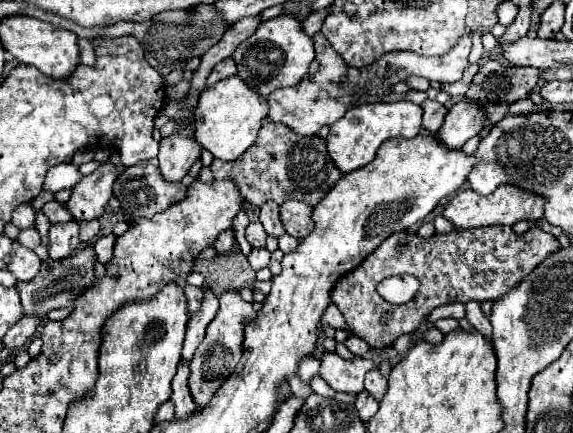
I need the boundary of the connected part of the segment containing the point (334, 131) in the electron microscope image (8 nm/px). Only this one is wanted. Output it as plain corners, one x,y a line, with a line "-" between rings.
378,102
378,104
362,104
358,108
350,108
338,122
330,126
330,134
326,138
328,154
338,166
342,174
358,170
374,160
376,150
390,138
414,138
420,134
422,124
422,108
412,102

